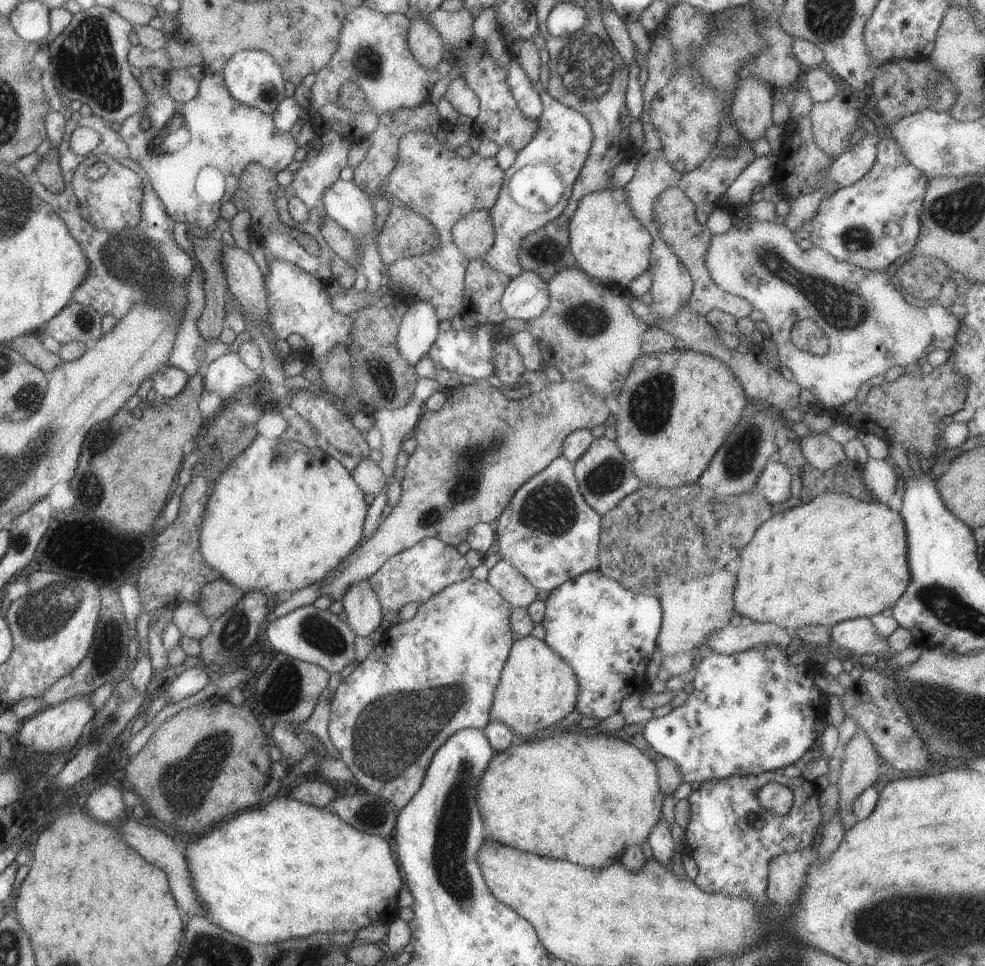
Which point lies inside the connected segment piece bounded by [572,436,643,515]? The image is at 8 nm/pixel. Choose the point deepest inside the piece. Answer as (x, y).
(604, 477)

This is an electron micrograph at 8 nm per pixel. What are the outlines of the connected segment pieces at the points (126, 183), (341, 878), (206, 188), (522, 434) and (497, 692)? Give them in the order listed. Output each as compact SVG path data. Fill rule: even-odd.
M105 154L87 155L77 165L72 176L73 194L78 201L81 218L97 230L123 230L137 226L141 218L142 188L143 183L138 174ZM95 162L103 162L107 170L98 180L89 180L85 170Z
M273 797L273 799L261 808L251 808L245 810L241 814L234 815L227 822L218 823L207 832L196 835L195 840L187 840L185 858L187 868L191 874L191 882L193 882L193 890L197 894L197 900L201 902L205 915L209 922L214 922L227 932L237 935L239 938L244 938L247 942L252 942L258 945L284 945L289 939L303 938L310 934L327 934L327 932L357 932L364 926L369 926L375 922L383 922L390 924L397 918L397 896L403 880L399 876L399 868L393 860L391 848L387 843L387 837L382 834L370 835L363 831L358 831L350 824L339 820L328 808L319 808L307 803L291 800L287 797Z
M153 68L140 71L138 81L147 100L145 114L128 116L120 123L118 134L127 145L129 158L134 160L141 170L147 172L146 176L149 177L157 198L163 203L167 216L175 224L192 224L199 230L214 234L222 201L230 200L242 170L251 163L260 164L274 173L283 170L293 160L293 153L298 148L295 138L289 132L279 132L271 115L233 100L221 73L205 72L198 82L197 94L191 100L180 103L169 96L168 74Z
M474 379L471 383L467 385L460 385L457 388L452 388L448 390L447 398L441 407L441 410L436 410L435 412L429 412L424 410L418 423L414 426L415 432L415 450L409 455L407 459L407 464L404 466L404 475L401 481L401 492L399 497L399 502L395 506L391 507L389 515L379 523L375 534L372 534L365 542L362 542L357 548L354 548L343 560L343 566L341 570L335 569L331 574L323 579L323 584L321 584L321 595L329 596L333 600L338 600L341 598L343 592L357 580L368 579L379 567L394 554L399 554L399 551L407 550L410 546L413 546L416 542L423 540L424 538L439 538L441 542L445 544L456 547L461 542L465 541L469 530L479 523L490 523L494 525L495 520L503 512L503 508L507 506L507 503L513 498L515 491L534 474L541 472L554 458L561 455L561 444L568 434L575 430L581 430L583 428L591 429L598 424L607 424L611 421L613 415L607 407L607 400L599 398L593 394L591 388L583 385L583 382L553 382L545 383L544 385L537 386L533 392L531 392L526 397L517 400L508 400L501 394L497 387L492 386L485 379Z
M527 635L511 644L494 690L488 722L504 722L518 740L529 740L537 731L563 720L575 708L577 694L579 688L571 666L549 650L543 640Z

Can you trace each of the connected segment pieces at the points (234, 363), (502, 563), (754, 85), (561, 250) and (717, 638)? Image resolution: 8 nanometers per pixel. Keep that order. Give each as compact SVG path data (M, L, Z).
M237 353L223 354L208 364L201 373L203 377L204 393L215 392L225 402L233 399L235 390L248 388L263 380L259 370L247 368Z
M503 558L488 570L486 581L510 607L527 607L537 598L537 589Z
M743 78L734 90L729 118L737 129L737 134L753 144L763 138L765 130L772 125L772 97L770 90L757 78Z
M562 214L557 215L523 238L517 252L522 270L531 270L547 282L567 266L578 268L569 252L568 220Z
M743 618L743 626L723 626L707 636L704 647L719 654L730 655L743 652L755 646L773 644L773 648L786 648L793 639L793 634L771 623L751 622Z

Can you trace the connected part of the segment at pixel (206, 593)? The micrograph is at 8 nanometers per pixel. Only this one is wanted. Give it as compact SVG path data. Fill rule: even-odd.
M219 577L217 580L211 581L210 584L203 585L200 594L199 605L206 617L212 621L235 606L244 592Z

